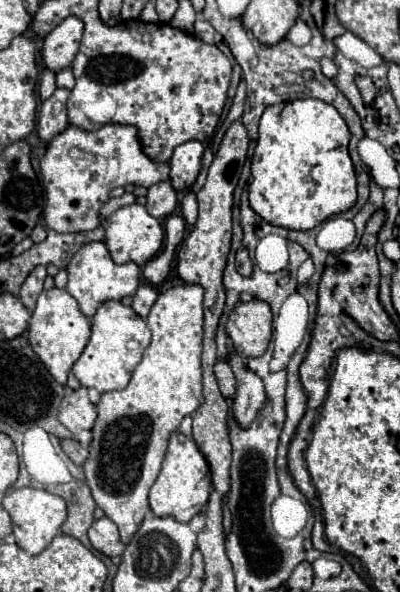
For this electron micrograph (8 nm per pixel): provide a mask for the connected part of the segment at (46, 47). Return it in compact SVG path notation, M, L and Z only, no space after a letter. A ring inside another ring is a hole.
M67 17L61 25L57 25L43 43L43 63L49 71L59 73L67 67L71 67L77 51L79 41L83 35L83 23L77 17Z

